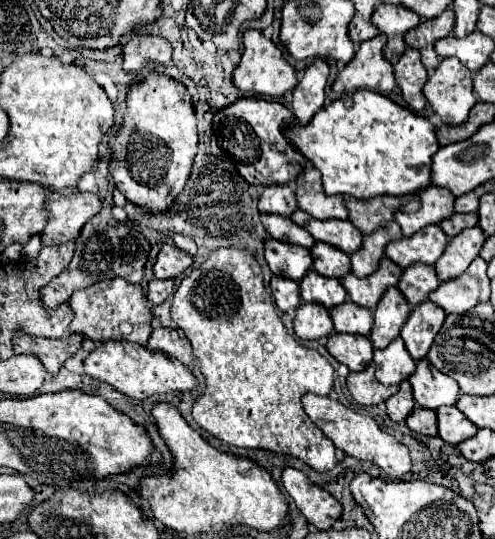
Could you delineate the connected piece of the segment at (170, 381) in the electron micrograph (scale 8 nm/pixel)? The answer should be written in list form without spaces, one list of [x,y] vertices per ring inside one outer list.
[[[103,342],[97,346],[85,360],[85,374],[113,386],[133,400],[147,400],[155,394],[193,392],[199,386],[197,378],[177,358],[163,352],[151,352],[145,346],[135,346],[131,342]]]

